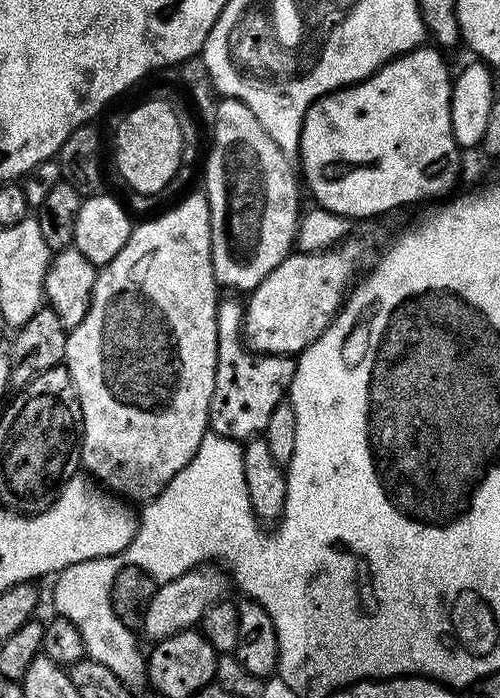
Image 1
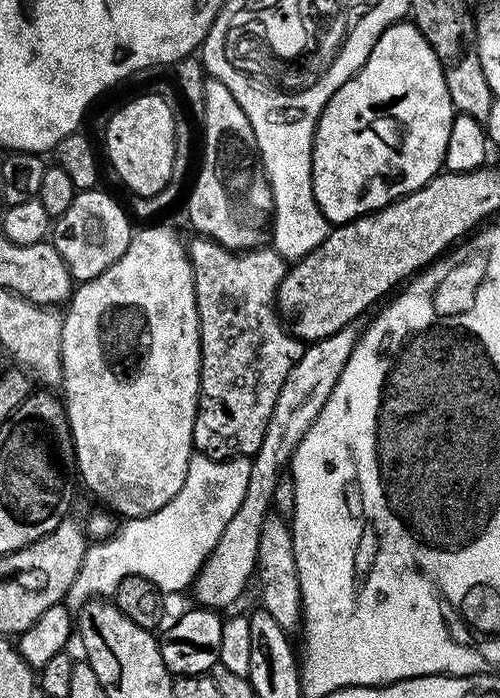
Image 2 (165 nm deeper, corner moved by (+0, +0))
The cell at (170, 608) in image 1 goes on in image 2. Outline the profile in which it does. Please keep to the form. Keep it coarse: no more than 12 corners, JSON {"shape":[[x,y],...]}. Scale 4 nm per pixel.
{"shape":[[353,322],[286,376],[238,510],[190,592],[225,610],[253,579],[277,480],[330,398]]}

